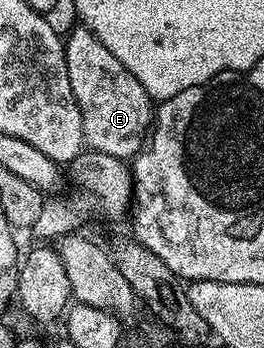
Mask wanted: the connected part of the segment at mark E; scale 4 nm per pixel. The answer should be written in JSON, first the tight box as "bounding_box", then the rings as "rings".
{"bounding_box":[65,24,156,160],"rings":[[[81,24],[75,25],[76,28],[69,35],[65,35],[66,44],[66,63],[68,64],[68,81],[72,84],[72,96],[76,96],[76,104],[80,108],[82,117],[82,137],[85,145],[91,150],[116,156],[123,160],[133,159],[134,155],[141,152],[142,147],[154,125],[154,116],[156,113],[155,99],[144,92],[144,84],[100,44],[100,40],[95,34]]]}

